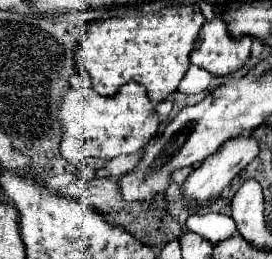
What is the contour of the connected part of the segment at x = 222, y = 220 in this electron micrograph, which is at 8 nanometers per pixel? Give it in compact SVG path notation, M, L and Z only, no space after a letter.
M208 213L208 215L188 215L186 229L204 235L206 239L220 243L236 233L236 223L232 217L222 213Z

